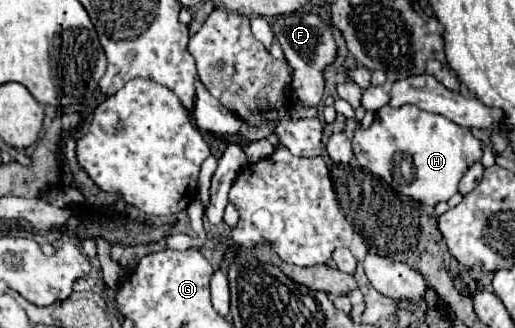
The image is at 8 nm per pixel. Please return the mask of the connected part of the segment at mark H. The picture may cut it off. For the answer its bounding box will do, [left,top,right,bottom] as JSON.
[355,104,483,206]

